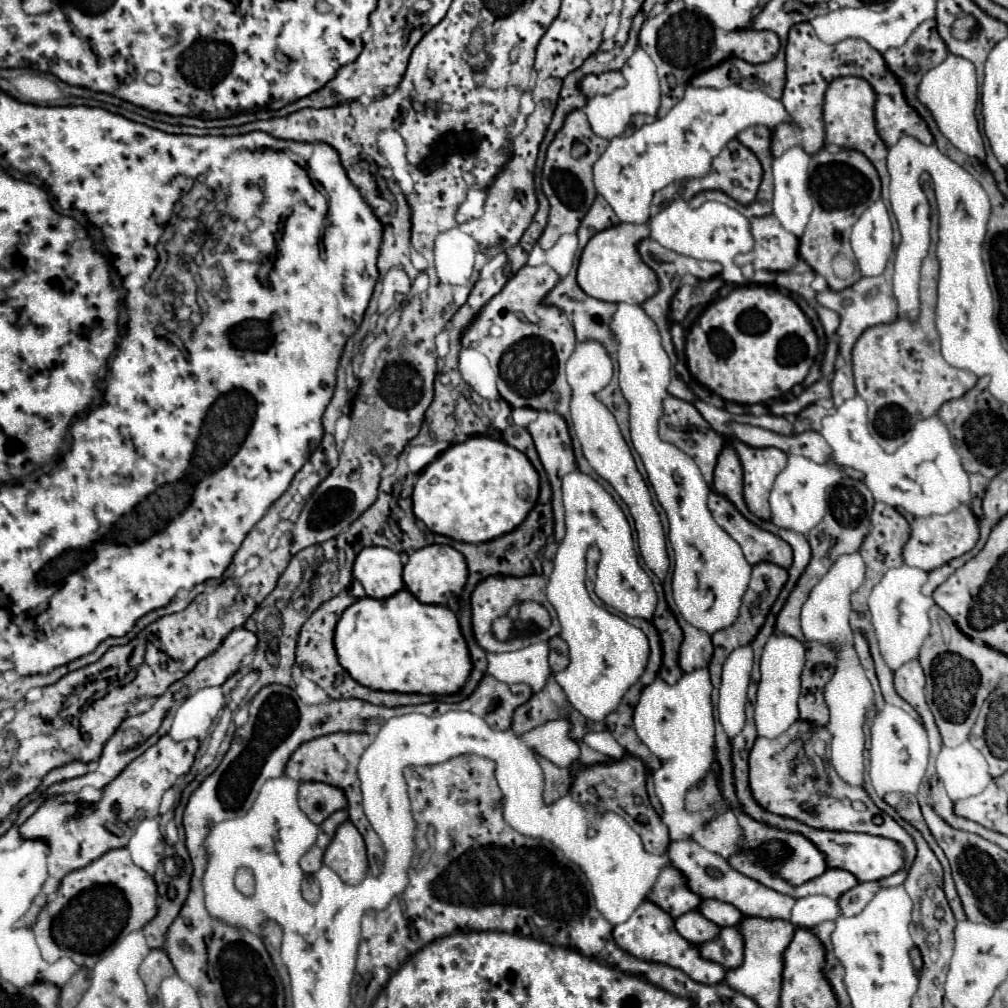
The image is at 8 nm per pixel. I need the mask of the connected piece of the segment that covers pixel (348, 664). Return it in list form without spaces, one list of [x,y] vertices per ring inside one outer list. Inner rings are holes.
[[[409,590],[385,600],[361,598],[337,622],[339,664],[363,686],[385,692],[455,694],[467,682],[473,664],[457,616],[445,606],[427,606]]]

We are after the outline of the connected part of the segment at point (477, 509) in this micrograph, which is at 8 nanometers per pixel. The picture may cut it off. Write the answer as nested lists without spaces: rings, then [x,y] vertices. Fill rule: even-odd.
[[[471,436],[461,444],[449,446],[427,468],[421,470],[413,490],[413,512],[435,534],[443,534],[459,542],[479,544],[515,530],[535,506],[537,496],[539,496],[539,474],[523,452],[515,450],[513,446],[501,440],[493,440],[487,436]],[[519,484],[523,484],[525,490],[517,488]]]

